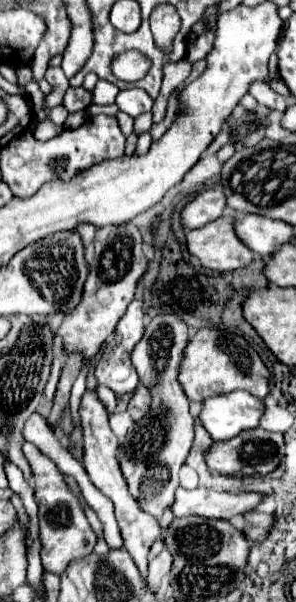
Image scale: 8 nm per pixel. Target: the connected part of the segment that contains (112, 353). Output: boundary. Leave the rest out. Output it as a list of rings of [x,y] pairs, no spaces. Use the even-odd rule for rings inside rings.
[[[136,297],[136,299],[128,305],[126,313],[120,317],[120,321],[118,321],[118,325],[116,325],[116,331],[114,331],[114,337],[110,339],[110,343],[108,343],[108,347],[106,347],[106,353],[102,355],[100,363],[96,365],[94,375],[96,375],[98,385],[110,387],[110,389],[116,391],[118,395],[124,395],[124,393],[132,395],[132,393],[136,391],[140,379],[138,379],[138,375],[136,375],[136,371],[134,371],[134,367],[132,367],[132,363],[130,363],[130,355],[132,355],[132,349],[134,349],[134,345],[138,343],[138,339],[142,339],[142,333],[144,333],[144,303],[142,303],[140,297]]]

